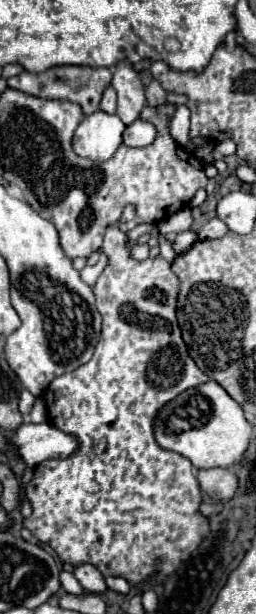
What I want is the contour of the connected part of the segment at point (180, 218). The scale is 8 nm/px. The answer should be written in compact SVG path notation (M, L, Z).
M180 209L178 213L174 213L172 217L164 219L158 223L158 231L162 235L174 231L174 233L182 233L182 231L188 231L192 225L192 215L190 215L190 209Z

